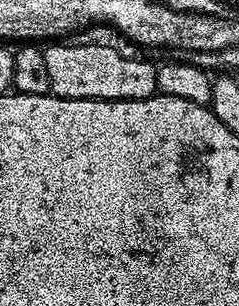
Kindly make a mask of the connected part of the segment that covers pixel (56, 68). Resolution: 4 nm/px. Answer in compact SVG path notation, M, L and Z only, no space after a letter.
M74 42L71 46L50 44L44 49L44 60L52 80L50 93L57 98L72 100L145 100L158 93L158 66L145 62L142 58L129 58L121 54L114 46L105 46L102 42Z

